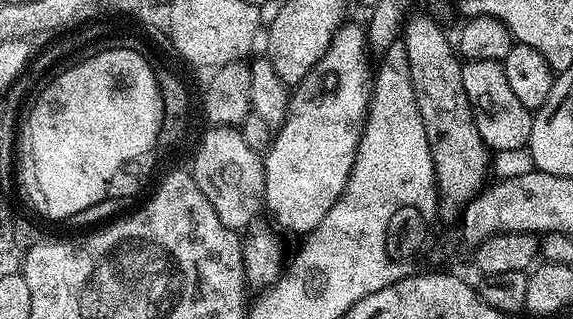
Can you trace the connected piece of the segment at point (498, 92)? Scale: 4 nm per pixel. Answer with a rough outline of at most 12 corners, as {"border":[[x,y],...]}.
{"border":[[463,63],[464,94],[491,153],[526,148],[534,118],[501,63]]}

